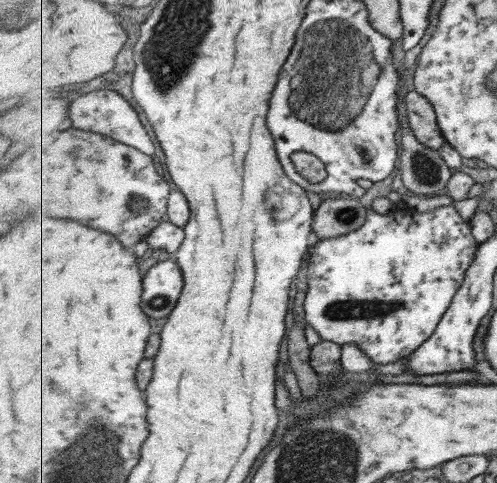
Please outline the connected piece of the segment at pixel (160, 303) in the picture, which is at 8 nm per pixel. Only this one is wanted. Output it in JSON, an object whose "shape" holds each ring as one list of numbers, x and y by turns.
{"shape":[[175,257,164,262,149,262,144,274,143,310,153,318,170,316,185,284,185,277]]}

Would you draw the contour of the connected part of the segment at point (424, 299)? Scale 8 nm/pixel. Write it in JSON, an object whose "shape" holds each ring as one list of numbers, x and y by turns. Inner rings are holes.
{"shape":[[403,206,401,210,394,210,387,215,379,214,370,208,369,211,367,210,367,221,363,222,363,227,359,230,335,238,319,239,309,251,311,255,306,274,308,290,303,304,304,320,306,324,310,324,321,339,338,343,341,346,343,344,357,344,376,363,389,364,389,362,400,358,408,358,437,331,439,323,454,301,459,287,467,278,467,270,475,262,480,245,475,239,471,222,463,220,455,206,441,206,431,212,417,212,408,206]]}

